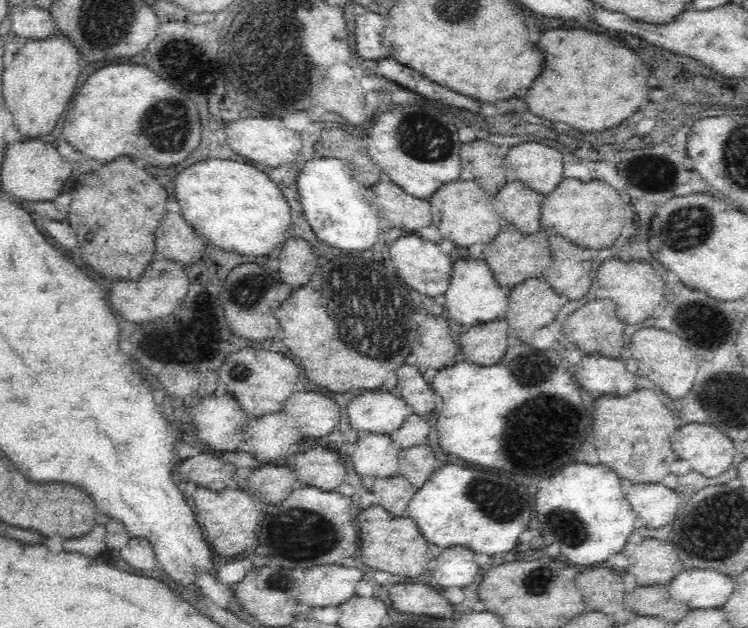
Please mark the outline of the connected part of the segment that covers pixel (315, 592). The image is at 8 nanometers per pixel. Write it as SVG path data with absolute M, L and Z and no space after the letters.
M320 564L304 570L304 579L298 582L299 602L308 606L335 606L354 596L356 585L364 578L358 566L344 567L338 564Z

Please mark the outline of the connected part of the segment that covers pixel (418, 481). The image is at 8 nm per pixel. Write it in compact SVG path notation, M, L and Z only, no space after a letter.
M419 443L400 449L397 474L405 476L410 484L420 489L438 466L442 466L442 462L436 460L430 446Z

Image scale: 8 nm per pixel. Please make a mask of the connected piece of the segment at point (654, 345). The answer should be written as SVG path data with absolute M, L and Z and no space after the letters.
M642 328L635 332L630 342L629 351L632 359L638 365L638 376L652 380L660 390L664 390L670 398L682 398L690 392L696 376L696 362L693 352L684 346L684 342L666 330L656 330L656 328Z

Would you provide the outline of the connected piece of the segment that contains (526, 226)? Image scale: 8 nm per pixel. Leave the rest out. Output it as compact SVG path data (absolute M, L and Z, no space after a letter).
M520 181L506 184L492 196L493 208L506 222L512 223L522 234L530 235L541 229L541 202L546 198Z

